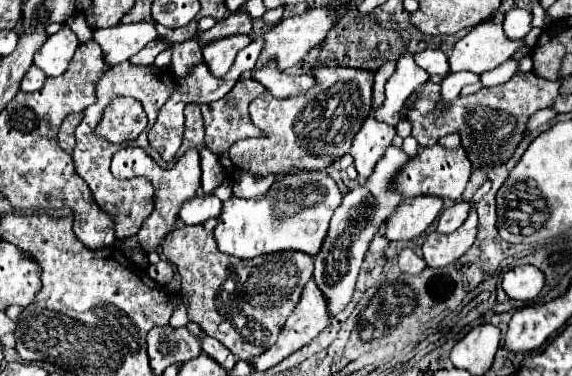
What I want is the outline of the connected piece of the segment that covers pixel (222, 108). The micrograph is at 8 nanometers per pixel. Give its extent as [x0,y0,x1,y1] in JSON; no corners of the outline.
[200,77,264,155]

